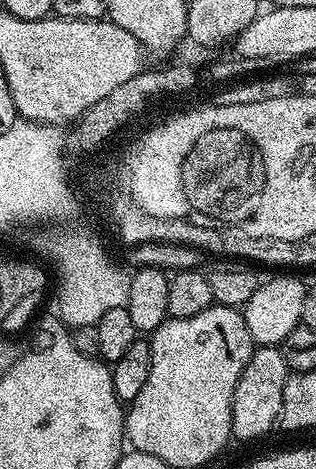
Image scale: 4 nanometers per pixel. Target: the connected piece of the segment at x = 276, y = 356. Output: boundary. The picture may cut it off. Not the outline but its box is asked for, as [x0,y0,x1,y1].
[232,346,290,442]

